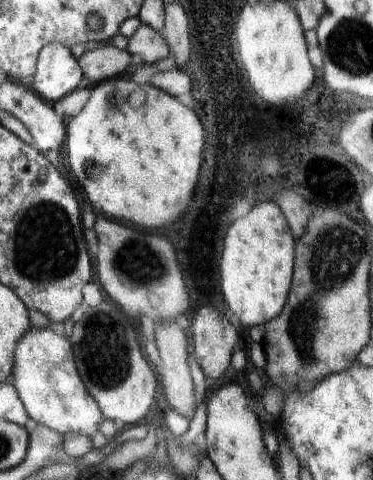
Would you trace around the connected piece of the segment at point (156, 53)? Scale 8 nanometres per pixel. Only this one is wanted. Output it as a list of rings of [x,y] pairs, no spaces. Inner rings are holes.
[[[143,24],[128,38],[126,50],[131,56],[139,56],[144,64],[155,64],[167,58],[169,47],[162,35],[150,26]]]

